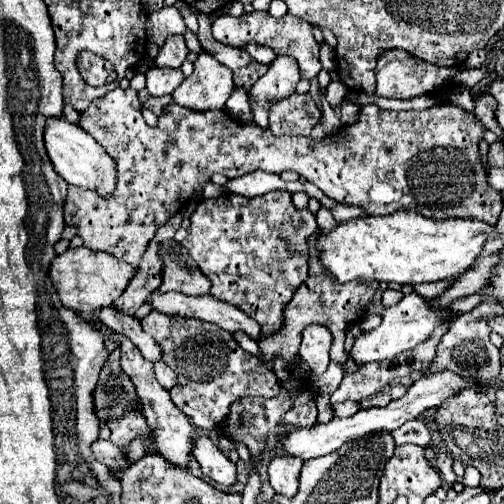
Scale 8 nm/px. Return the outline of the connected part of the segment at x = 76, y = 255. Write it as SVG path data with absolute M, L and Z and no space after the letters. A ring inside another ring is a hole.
M86 246L68 248L64 254L58 254L50 268L50 280L58 288L62 304L78 314L92 314L100 308L110 306L128 286L138 268L132 268L128 262L110 256L108 252L94 252Z

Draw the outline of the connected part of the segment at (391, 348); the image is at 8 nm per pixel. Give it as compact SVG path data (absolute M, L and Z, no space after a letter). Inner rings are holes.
M412 292L412 294L404 296L398 304L384 308L382 324L378 328L374 328L370 332L360 332L358 336L354 336L354 344L348 352L348 358L354 360L356 364L368 364L368 362L386 360L386 358L392 360L400 352L410 350L416 344L420 344L420 340L426 340L432 334L432 328L436 328L436 324L440 324L440 320L444 320L444 316L448 316L448 310L432 308L422 296Z

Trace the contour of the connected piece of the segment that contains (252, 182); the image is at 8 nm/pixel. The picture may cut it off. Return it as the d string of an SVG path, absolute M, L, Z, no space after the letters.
M262 170L228 180L226 188L228 188L228 192L236 192L236 194L244 194L244 196L260 196L270 190L288 190L288 192L304 190L304 186L300 182L284 182L278 174L270 174L270 172L262 172Z

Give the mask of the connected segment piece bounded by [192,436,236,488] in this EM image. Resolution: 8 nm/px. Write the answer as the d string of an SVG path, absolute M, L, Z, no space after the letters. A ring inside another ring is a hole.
M198 438L192 454L198 460L204 476L210 478L214 484L226 488L236 482L236 466L218 450L218 446L210 438Z

